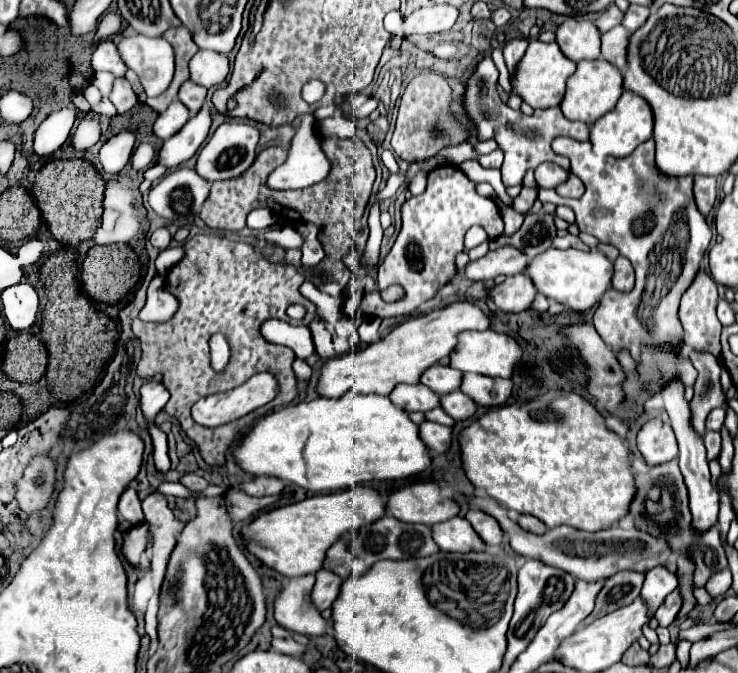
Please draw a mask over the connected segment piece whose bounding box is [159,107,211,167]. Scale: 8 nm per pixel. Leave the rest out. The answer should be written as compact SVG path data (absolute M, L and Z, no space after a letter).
M203 107L195 117L187 121L187 125L177 135L163 143L159 151L159 161L165 167L179 167L181 163L189 161L205 141L209 127L211 127L209 109Z

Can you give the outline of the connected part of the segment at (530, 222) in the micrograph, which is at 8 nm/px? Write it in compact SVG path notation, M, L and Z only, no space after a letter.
M533 213L533 215L525 217L525 223L513 235L499 235L497 239L491 239L489 249L493 251L493 249L505 247L505 245L513 245L513 247L521 249L521 253L525 253L529 259L533 259L551 247L553 237L555 237L553 215Z

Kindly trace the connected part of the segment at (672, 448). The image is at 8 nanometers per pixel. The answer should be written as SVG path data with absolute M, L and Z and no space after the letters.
M659 417L647 421L637 435L637 449L641 451L647 465L667 463L677 457L673 427Z

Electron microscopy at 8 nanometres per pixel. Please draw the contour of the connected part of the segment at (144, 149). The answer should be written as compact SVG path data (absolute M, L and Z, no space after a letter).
M143 143L143 145L139 145L135 149L133 159L131 159L131 165L135 169L147 169L149 163L151 163L151 159L153 159L153 147L149 143Z

